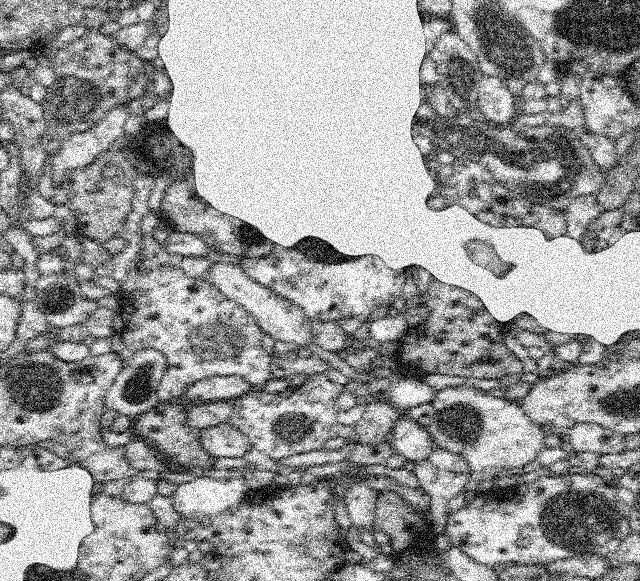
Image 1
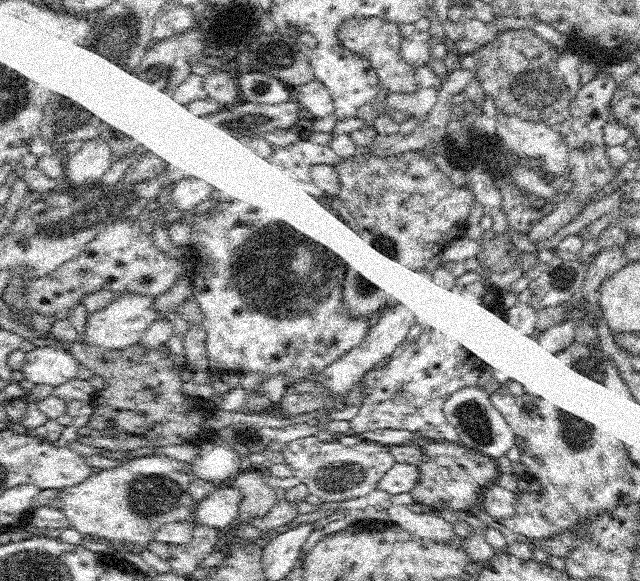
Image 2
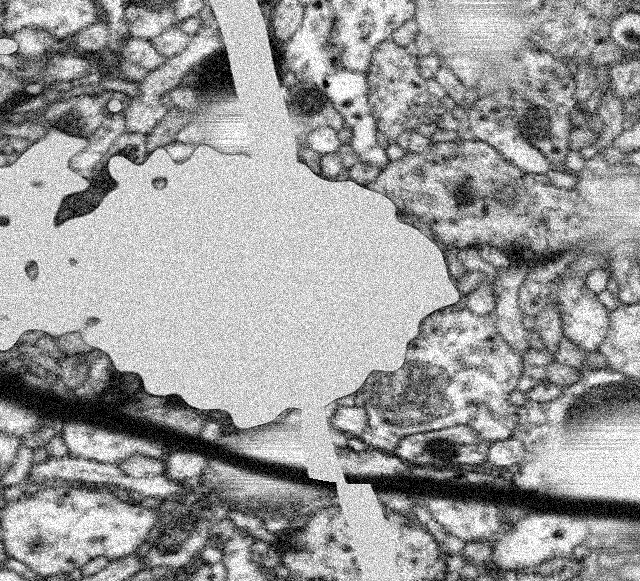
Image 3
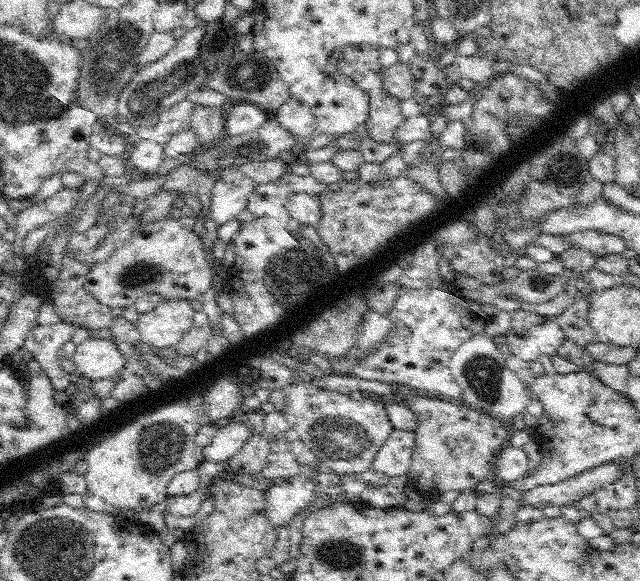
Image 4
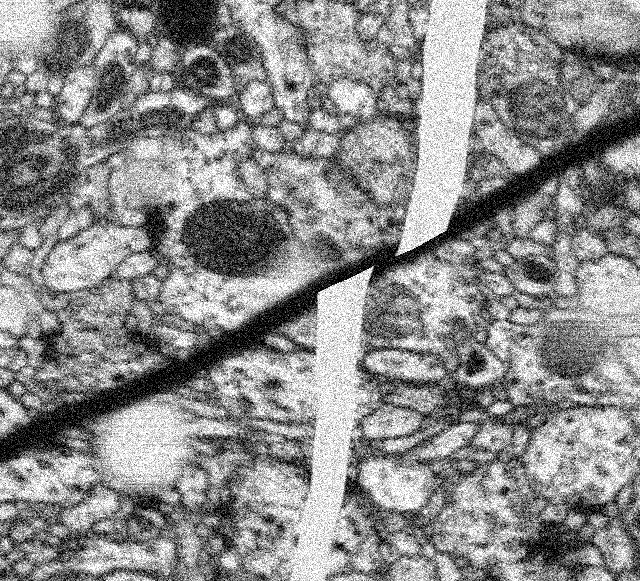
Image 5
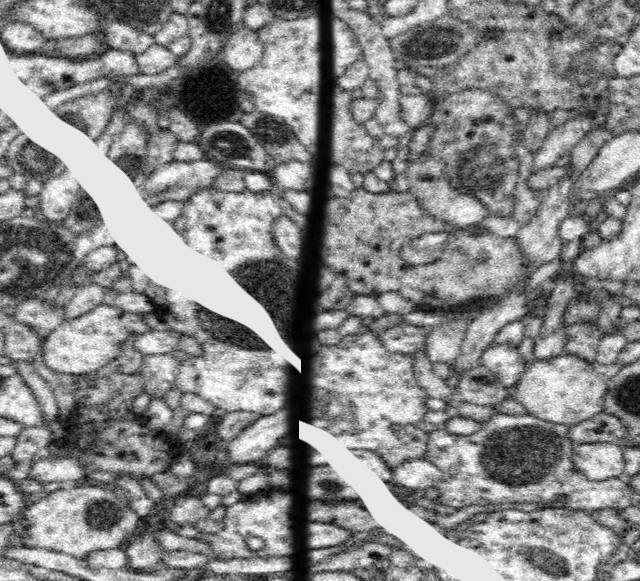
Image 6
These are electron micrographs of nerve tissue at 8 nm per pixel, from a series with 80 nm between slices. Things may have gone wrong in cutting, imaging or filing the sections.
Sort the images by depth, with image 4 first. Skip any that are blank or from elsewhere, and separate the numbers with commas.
4, 2, 1, 5, 6, 3

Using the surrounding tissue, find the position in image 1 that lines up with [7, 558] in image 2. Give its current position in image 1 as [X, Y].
[599, 494]

